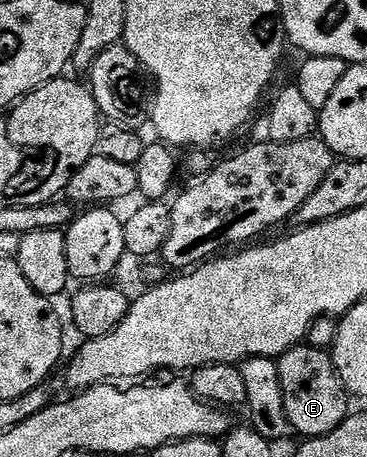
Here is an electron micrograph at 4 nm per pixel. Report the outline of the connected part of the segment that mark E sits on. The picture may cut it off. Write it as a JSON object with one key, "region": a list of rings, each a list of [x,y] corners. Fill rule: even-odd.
{"region":[[[308,344],[294,346],[293,349],[282,354],[276,359],[279,368],[279,384],[283,386],[283,408],[287,412],[287,420],[294,431],[298,430],[302,439],[318,438],[327,436],[339,428],[351,413],[350,395],[345,392],[345,385],[341,383],[341,377],[337,375],[337,370],[333,366],[333,359],[324,349],[317,349]]]}

